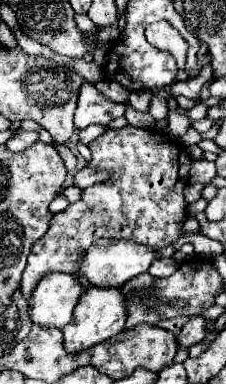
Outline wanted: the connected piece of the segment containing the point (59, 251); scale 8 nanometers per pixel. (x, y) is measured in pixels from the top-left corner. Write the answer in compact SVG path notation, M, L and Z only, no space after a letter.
M124 127L124 129L108 129L104 135L94 139L90 143L92 161L88 163L94 169L106 169L110 171L112 179L94 187L88 187L82 191L80 201L70 203L62 213L56 213L50 221L48 233L38 239L28 255L28 265L22 275L22 295L28 301L30 293L34 291L38 279L42 279L46 273L68 273L74 275L78 271L78 259L82 259L82 251L90 247L94 241L106 237L106 239L124 239L134 241L142 245L150 245L156 249L162 249L174 241L178 241L182 233L182 223L186 215L186 201L184 201L184 187L188 183L188 171L190 171L190 157L184 149L184 145L172 143L170 137L164 131L158 129L138 129L138 127Z

